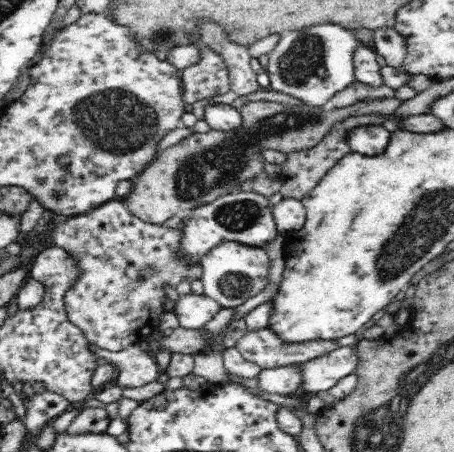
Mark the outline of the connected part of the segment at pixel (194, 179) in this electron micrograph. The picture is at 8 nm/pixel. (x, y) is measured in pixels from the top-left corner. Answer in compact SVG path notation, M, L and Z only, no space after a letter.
M388 98L360 102L347 108L327 106L319 110L302 104L288 107L271 101L249 101L237 110L242 120L236 128L191 133L177 144L159 152L150 165L135 177L131 191L121 201L135 217L161 225L174 215L186 214L217 197L241 192L252 180L264 176L265 156L261 151L272 149L287 155L311 149L336 121L369 114L395 114L403 103L395 98Z

